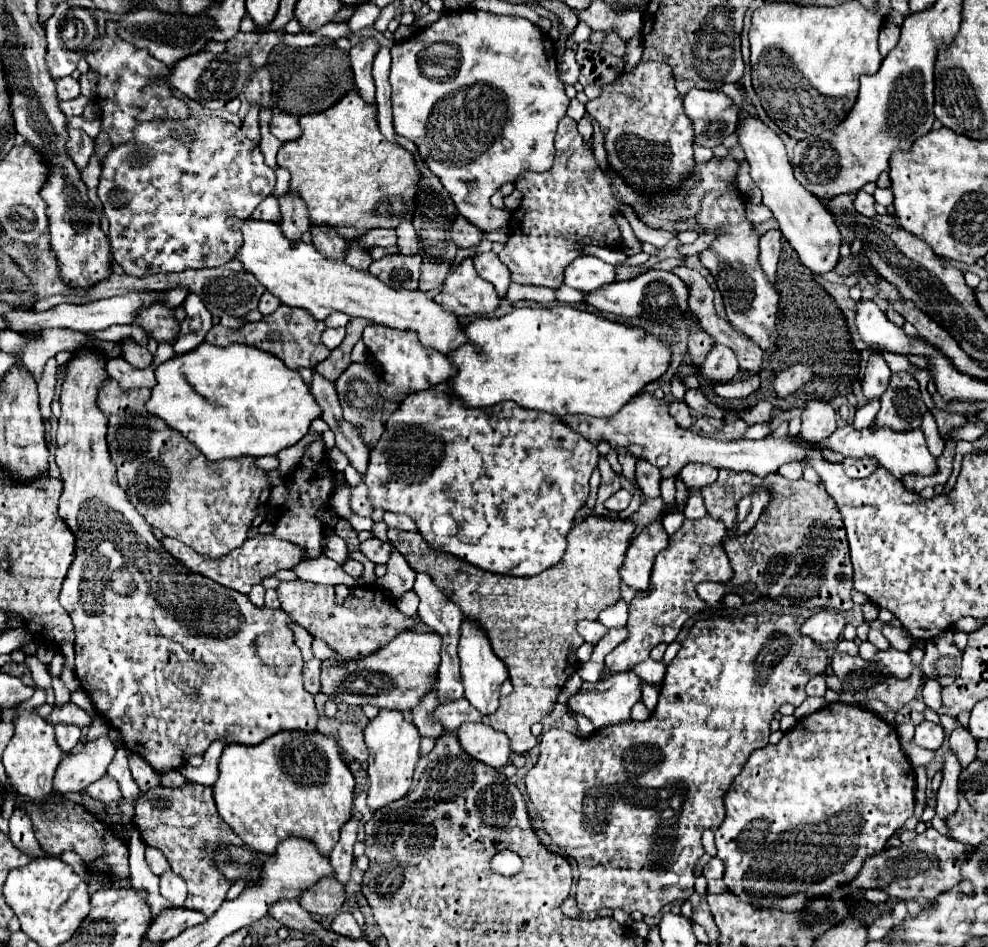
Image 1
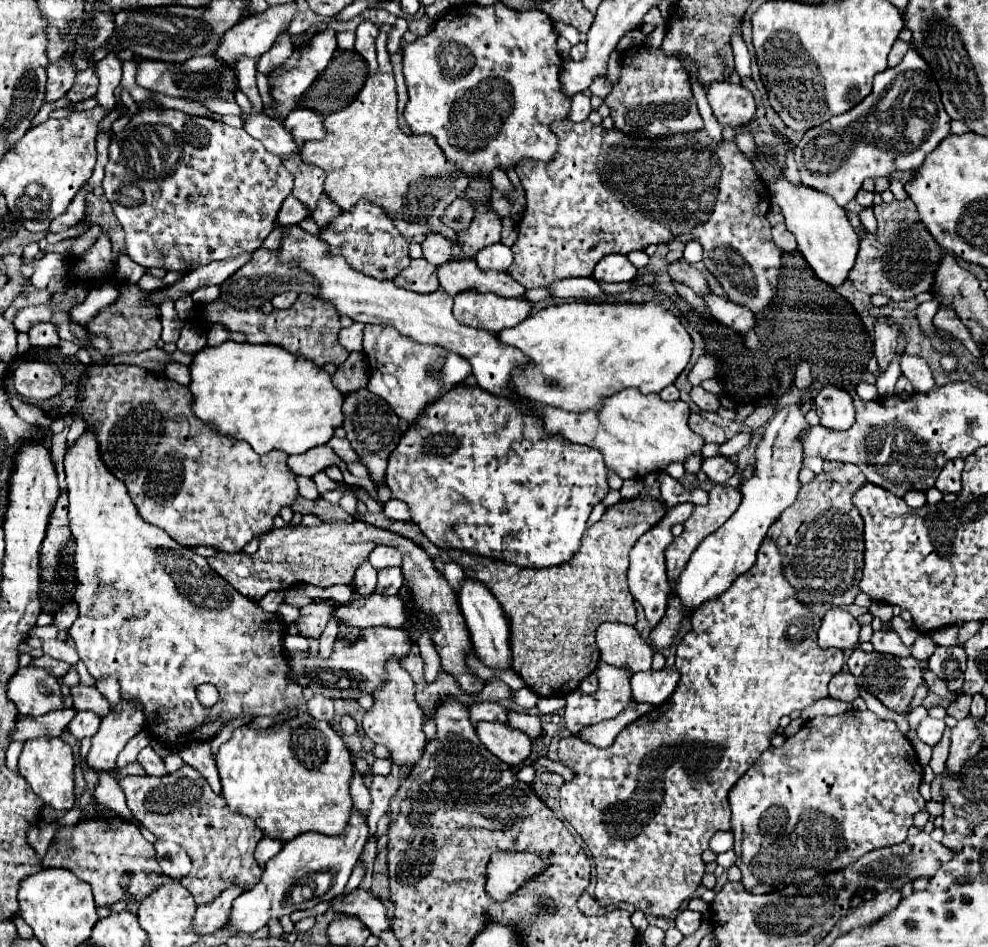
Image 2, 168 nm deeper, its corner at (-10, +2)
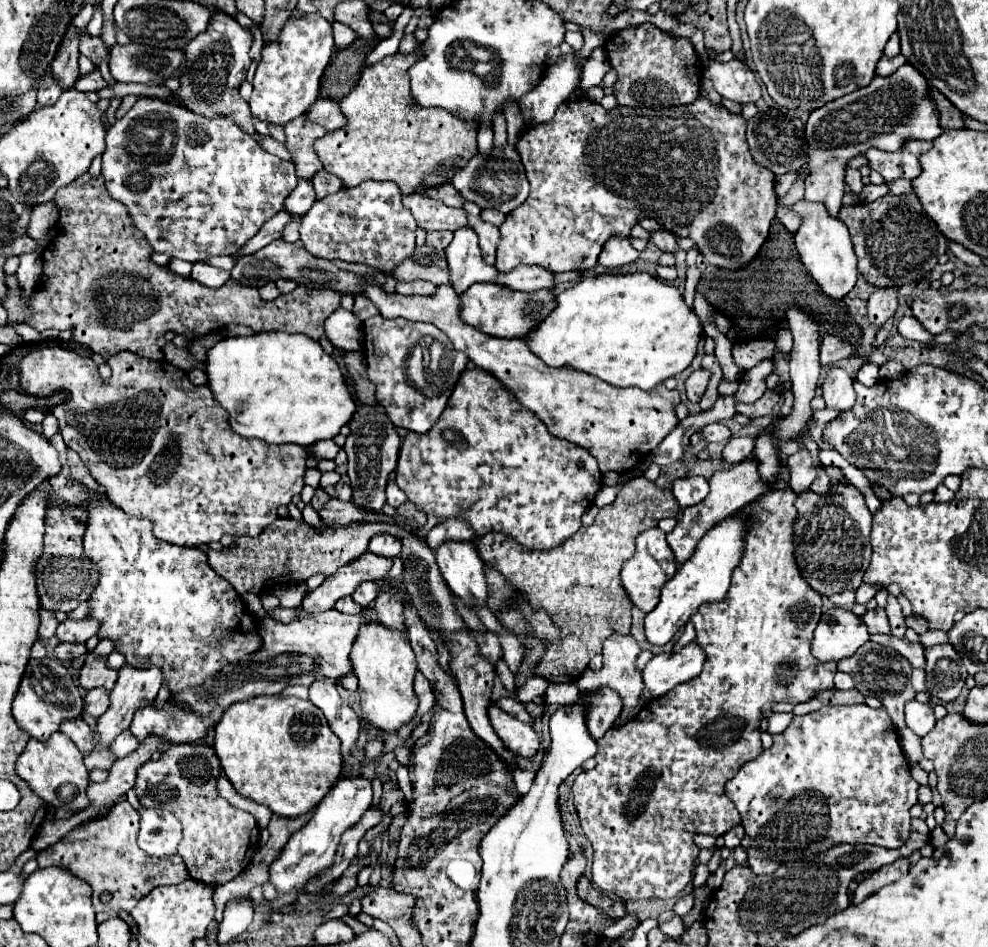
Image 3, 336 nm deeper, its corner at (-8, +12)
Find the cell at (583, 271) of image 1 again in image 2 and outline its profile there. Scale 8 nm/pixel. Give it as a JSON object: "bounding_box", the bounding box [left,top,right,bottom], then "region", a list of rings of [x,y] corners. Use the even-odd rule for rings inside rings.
{"bounding_box":[592,254,636,282],"region":[[[610,254],[610,256],[604,256],[596,268],[594,268],[594,274],[592,278],[598,280],[598,282],[626,282],[626,280],[632,280],[636,276],[636,268],[628,262],[626,256],[622,254]]]}

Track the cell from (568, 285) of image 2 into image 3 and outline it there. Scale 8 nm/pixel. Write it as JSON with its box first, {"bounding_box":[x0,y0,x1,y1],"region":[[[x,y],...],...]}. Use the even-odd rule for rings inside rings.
{"bounding_box":[496,266,554,292],"region":[[[518,266],[508,274],[500,272],[496,284],[512,290],[526,290],[526,292],[540,290],[540,288],[554,288],[554,272],[546,272],[544,268]]]}

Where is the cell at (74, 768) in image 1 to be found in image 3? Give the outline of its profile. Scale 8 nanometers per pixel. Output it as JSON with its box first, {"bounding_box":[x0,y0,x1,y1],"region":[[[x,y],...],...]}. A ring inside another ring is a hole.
{"bounding_box":[96,662,162,748],"region":[[[126,662],[118,670],[118,682],[116,682],[116,686],[110,692],[110,708],[98,718],[98,726],[96,726],[96,734],[98,734],[100,746],[108,748],[112,744],[112,740],[130,726],[134,712],[138,708],[144,708],[146,704],[152,704],[156,700],[160,684],[162,684],[162,668],[160,666],[154,666],[154,664],[132,666],[132,664]]]}

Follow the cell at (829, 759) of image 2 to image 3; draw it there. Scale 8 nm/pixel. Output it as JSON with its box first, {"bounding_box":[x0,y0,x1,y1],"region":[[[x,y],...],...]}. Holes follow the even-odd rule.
{"bounding_box":[726,704,918,874],"region":[[[852,704],[852,706],[826,706],[818,712],[804,714],[804,716],[794,716],[790,726],[774,736],[772,748],[764,750],[756,760],[748,762],[742,766],[742,770],[726,784],[726,796],[734,802],[742,816],[742,826],[746,830],[746,838],[742,840],[744,850],[748,852],[748,866],[758,872],[758,874],[770,874],[774,872],[780,864],[812,856],[816,852],[826,852],[826,848],[832,848],[834,844],[876,844],[882,848],[900,848],[910,834],[910,808],[916,804],[916,794],[918,794],[918,782],[910,776],[910,764],[906,762],[896,728],[886,712],[886,708],[870,708],[866,704]]]}

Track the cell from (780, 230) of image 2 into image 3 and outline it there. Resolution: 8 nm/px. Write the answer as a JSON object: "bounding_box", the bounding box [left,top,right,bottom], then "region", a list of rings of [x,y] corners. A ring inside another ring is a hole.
{"bounding_box":[776,204,802,232],"region":[[[778,204],[778,210],[776,210],[776,218],[790,230],[790,232],[796,232],[802,224],[802,216],[796,214],[790,206],[784,206],[784,204]]]}

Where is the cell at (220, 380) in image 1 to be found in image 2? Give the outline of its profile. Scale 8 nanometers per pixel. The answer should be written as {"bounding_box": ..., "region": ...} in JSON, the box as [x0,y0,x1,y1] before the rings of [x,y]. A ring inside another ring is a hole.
{"bounding_box":[190,342,342,454],"region":[[[224,342],[220,346],[206,346],[190,364],[190,392],[192,412],[202,422],[212,426],[218,434],[246,440],[258,454],[270,450],[282,450],[286,454],[302,454],[314,446],[326,444],[334,428],[342,424],[342,394],[332,386],[330,376],[316,364],[288,354],[280,346],[272,344],[248,344],[248,342]]]}

